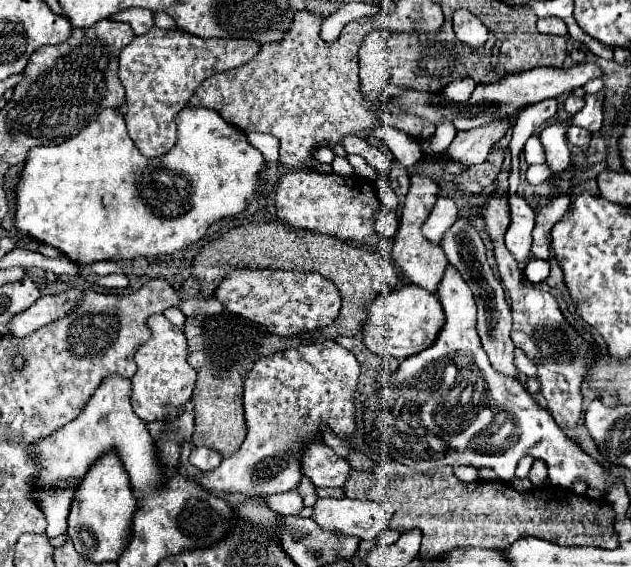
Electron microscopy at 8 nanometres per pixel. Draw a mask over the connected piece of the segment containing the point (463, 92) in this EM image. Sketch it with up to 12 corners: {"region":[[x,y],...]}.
{"region":[[460,79],[442,93],[450,103],[466,103],[474,81]]}

